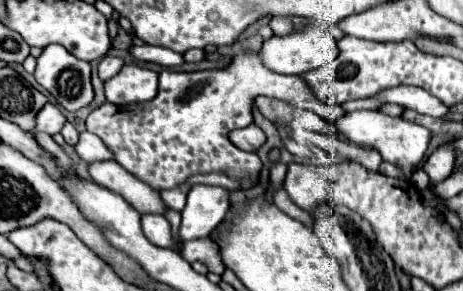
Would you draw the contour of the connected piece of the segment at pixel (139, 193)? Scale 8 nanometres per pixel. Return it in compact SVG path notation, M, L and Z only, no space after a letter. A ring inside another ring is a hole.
M96 162L90 164L90 176L96 184L122 196L138 214L164 214L168 206L160 198L160 192L128 174L118 162Z

